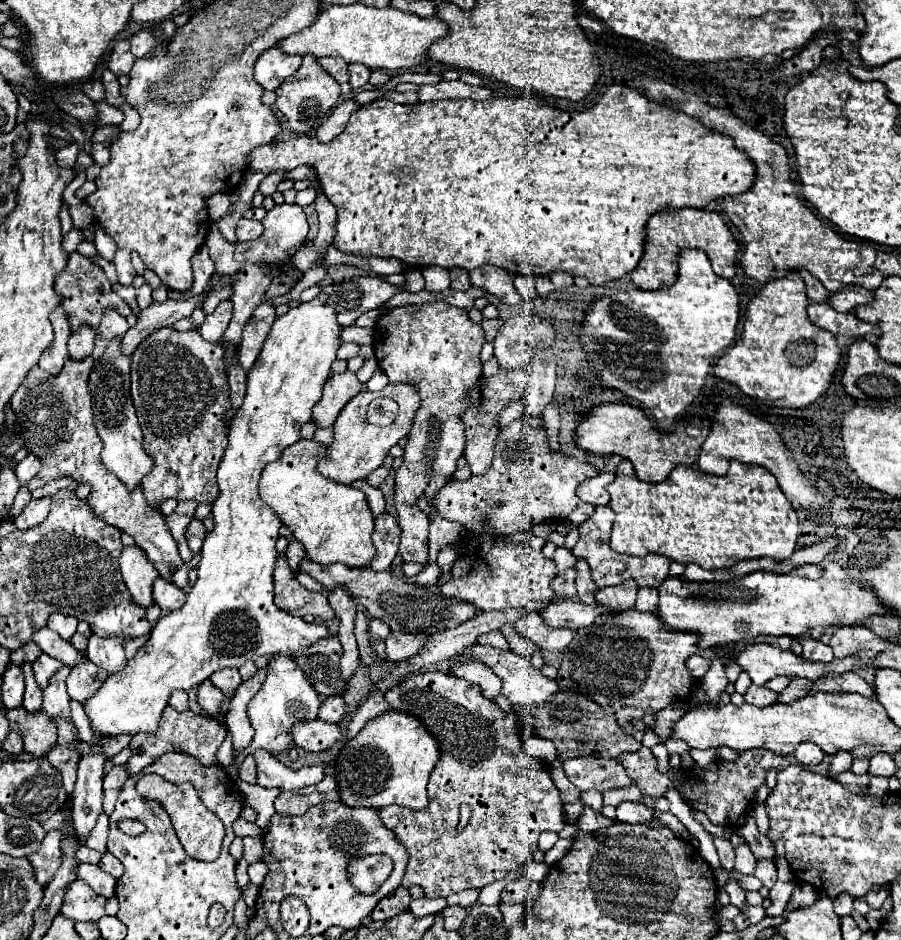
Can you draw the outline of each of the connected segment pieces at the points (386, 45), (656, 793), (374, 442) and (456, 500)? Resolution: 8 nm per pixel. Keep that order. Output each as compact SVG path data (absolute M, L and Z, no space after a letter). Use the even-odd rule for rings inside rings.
M361 3L355 5L331 5L319 9L315 21L299 33L281 39L277 47L289 55L313 55L313 57L341 57L347 63L363 63L369 69L401 69L421 65L425 49L447 35L447 25L435 17L423 19L413 13L403 13L393 7L373 9Z
M641 747L635 753L623 753L619 763L627 769L627 775L635 781L635 785L649 797L661 797L665 795L667 787L673 785L669 777L657 771L657 761L647 747Z
M395 383L395 385L387 385L381 393L371 393L371 391L361 391L359 395L355 395L345 407L343 411L337 415L335 423L333 423L333 443L327 447L327 453L323 459L319 459L317 463L317 471L327 477L327 479L333 479L337 483L353 483L357 479L365 479L371 471L375 471L383 459L389 455L389 449L409 433L409 427L411 427L411 421L413 421L413 415L415 411L419 409L419 403L421 403L421 397L417 393L417 389L409 383ZM375 397L391 397L393 401L397 401L399 405L399 415L397 419L387 425L387 427L379 427L379 425L371 425L367 423L367 417L365 417L365 411L367 411L367 405L371 403L371 399Z
M521 417L503 427L497 435L493 465L483 475L471 475L467 481L447 483L435 497L439 515L447 521L461 523L469 533L497 533L513 535L527 531L537 523L565 521L571 509L579 503L575 489L585 479L595 477L599 471L589 463L571 459L563 453L553 453L543 429L525 433L527 425L543 425L531 417Z

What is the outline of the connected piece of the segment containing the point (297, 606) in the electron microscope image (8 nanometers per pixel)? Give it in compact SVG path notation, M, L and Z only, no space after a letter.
M279 555L275 565L275 605L279 605L283 611L289 611L295 617L315 615L321 621L335 619L335 611L331 611L331 605L327 603L327 593L307 591L293 577L293 571L289 569L285 555Z

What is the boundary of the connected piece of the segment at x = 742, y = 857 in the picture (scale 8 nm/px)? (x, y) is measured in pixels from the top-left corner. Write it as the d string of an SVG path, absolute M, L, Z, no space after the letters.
M747 843L739 845L739 847L735 849L735 853L737 853L737 857L735 857L735 869L741 871L741 873L751 875L751 873L755 871L755 863L757 863L757 859L751 855Z

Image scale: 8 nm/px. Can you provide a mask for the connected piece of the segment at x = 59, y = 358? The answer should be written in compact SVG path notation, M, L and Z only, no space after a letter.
M57 307L51 313L51 325L55 329L55 339L43 351L43 355L39 359L39 367L41 367L41 371L55 377L63 369L63 363L65 363L65 357L67 357L67 341L69 341L69 335L71 335L65 311L61 307Z

